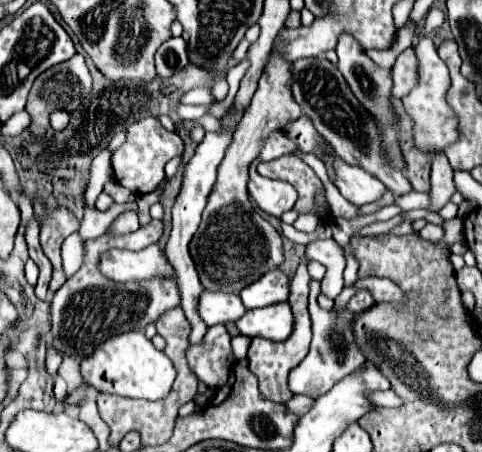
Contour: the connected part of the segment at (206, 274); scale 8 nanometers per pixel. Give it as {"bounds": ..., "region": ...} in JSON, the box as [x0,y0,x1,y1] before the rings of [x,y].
{"bounds":[190,45,302,293],"region":[[[274,45],[270,53],[270,61],[262,71],[258,81],[258,89],[252,97],[246,115],[236,125],[236,133],[232,143],[226,149],[226,155],[218,167],[218,179],[208,197],[208,205],[202,213],[202,223],[190,241],[190,255],[196,263],[196,271],[200,275],[202,287],[210,291],[228,291],[240,293],[244,287],[260,279],[270,269],[276,269],[284,261],[282,237],[280,233],[254,209],[248,199],[246,183],[248,183],[248,165],[258,155],[258,147],[262,147],[262,139],[274,131],[282,129],[286,123],[296,121],[302,111],[292,97],[290,91],[290,67],[292,63],[280,57],[280,47]]]}

